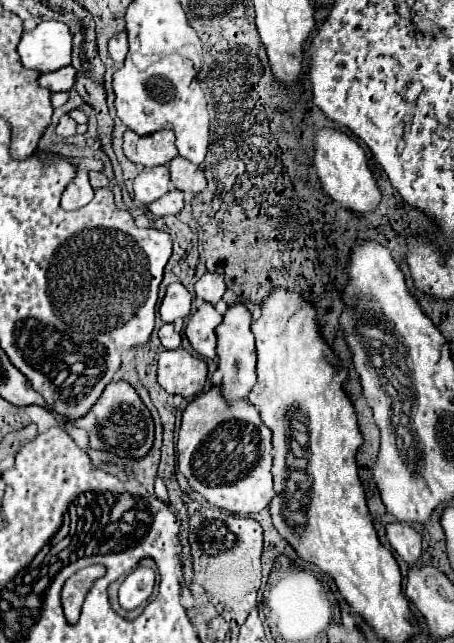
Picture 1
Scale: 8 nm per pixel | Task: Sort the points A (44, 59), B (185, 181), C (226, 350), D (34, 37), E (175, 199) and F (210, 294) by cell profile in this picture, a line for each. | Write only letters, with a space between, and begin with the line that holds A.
A D
B
C
E
F

